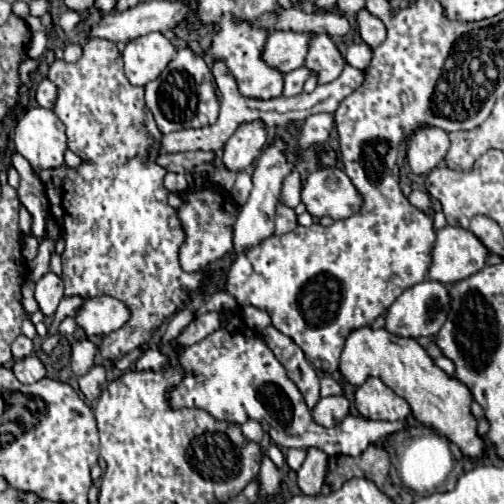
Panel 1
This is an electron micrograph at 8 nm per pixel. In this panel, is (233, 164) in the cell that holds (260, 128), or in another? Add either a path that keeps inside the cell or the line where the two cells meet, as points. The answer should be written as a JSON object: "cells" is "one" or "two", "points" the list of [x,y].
{"cells":"one","points":[[250,148]]}

